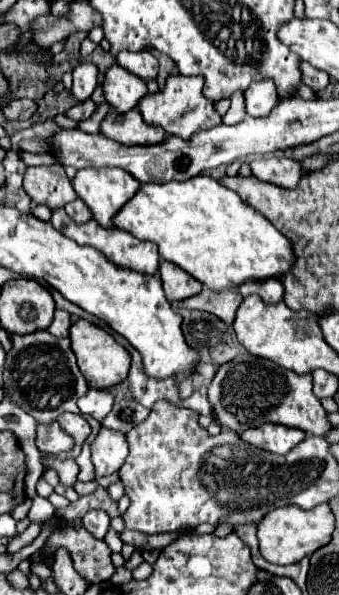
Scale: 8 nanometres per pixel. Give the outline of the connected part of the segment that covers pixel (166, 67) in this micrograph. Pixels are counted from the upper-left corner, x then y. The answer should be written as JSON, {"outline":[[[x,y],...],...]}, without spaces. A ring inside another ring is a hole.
{"outline":[[[152,52],[152,54],[154,54],[154,56],[158,58],[158,62],[160,62],[160,74],[158,74],[158,86],[162,88],[168,76],[174,76],[174,74],[178,74],[178,66],[174,64],[174,60],[170,60],[170,56],[166,56],[166,54],[162,54],[162,52]]]}

